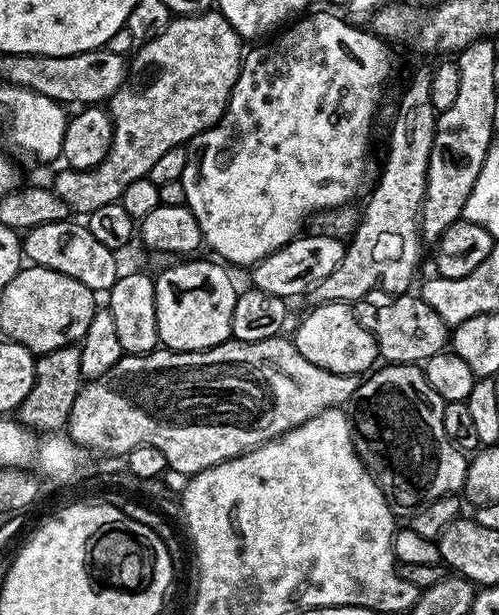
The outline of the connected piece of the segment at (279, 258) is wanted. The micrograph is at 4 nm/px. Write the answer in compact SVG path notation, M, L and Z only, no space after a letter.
M323 232L307 234L270 252L270 256L266 256L251 267L251 285L262 292L270 292L270 296L288 300L291 299L291 294L307 295L318 283L326 280L326 276L330 276L330 272L334 272L334 268L338 268L338 264L342 264L346 249L345 243L334 234Z

